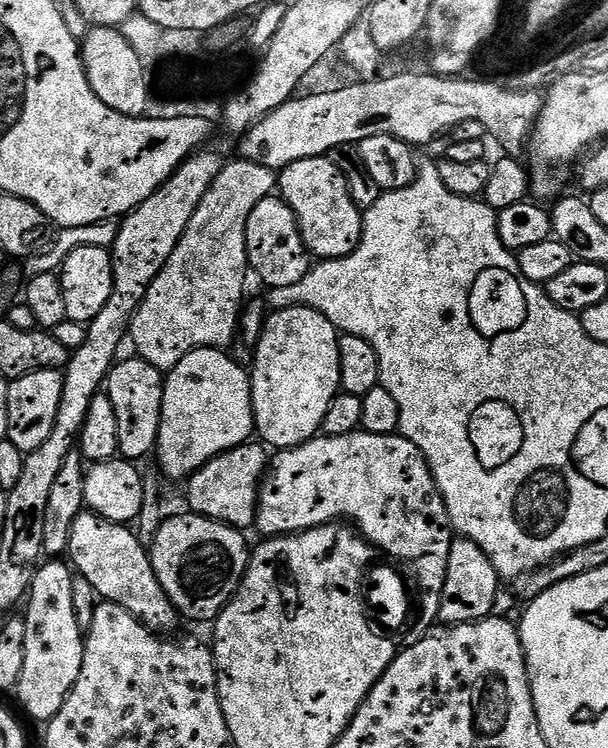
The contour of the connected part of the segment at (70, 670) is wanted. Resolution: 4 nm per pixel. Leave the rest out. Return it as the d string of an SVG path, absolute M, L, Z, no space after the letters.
M52 558L37 567L32 584L28 587L26 597L28 612L23 613L26 622L26 659L22 662L22 674L16 683L14 695L20 699L25 714L32 720L41 720L41 722L52 720L54 714L58 714L58 710L62 710L62 702L66 702L66 698L78 682L78 674L82 670L85 633L80 631L78 618L74 618L73 575L73 569L63 559Z

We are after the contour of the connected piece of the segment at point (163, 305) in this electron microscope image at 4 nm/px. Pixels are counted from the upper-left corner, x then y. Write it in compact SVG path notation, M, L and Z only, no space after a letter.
M243 158L225 163L224 169L212 184L212 189L202 198L190 226L182 234L174 254L166 266L154 278L140 309L134 314L130 329L130 344L136 347L135 355L150 362L159 372L167 373L186 354L196 348L227 349L228 343L236 336L236 323L240 320L240 303L244 300L244 275L249 275L248 251L246 250L246 222L250 210L258 206L267 196L273 195L278 188L278 176L273 169L255 164Z

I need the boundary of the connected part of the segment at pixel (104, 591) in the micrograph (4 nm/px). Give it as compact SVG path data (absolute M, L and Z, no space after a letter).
M80 512L70 530L67 559L71 567L82 578L86 578L90 586L94 586L101 601L122 606L122 610L134 614L138 622L154 633L175 633L172 631L178 621L177 610L154 574L152 557L145 541L143 544L132 530L127 524L115 524L94 512Z

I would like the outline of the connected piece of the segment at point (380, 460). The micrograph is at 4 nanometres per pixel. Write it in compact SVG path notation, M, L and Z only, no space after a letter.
M366 431L351 432L342 438L330 438L323 434L317 435L314 440L307 440L304 444L299 444L296 448L286 448L277 451L271 457L270 463L265 471L263 481L260 485L260 497L256 502L256 522L254 525L255 531L260 531L259 534L264 538L273 536L283 536L294 532L303 532L309 524L320 523L326 520L329 516L340 515L356 516L360 520L360 524L364 525L364 531L371 536L376 543L384 544L389 551L396 552L399 556L408 556L408 559L416 561L416 566L420 572L420 579L423 581L424 587L428 588L427 596L425 596L425 620L433 625L437 623L440 614L440 595L442 594L442 586L446 582L446 562L450 562L450 546L454 539L454 529L452 519L448 517L446 510L446 502L442 498L442 494L436 489L436 479L433 478L431 470L428 468L426 458L418 450L418 446L414 446L414 442L410 442L399 434L395 436L383 436L382 434L370 434Z

